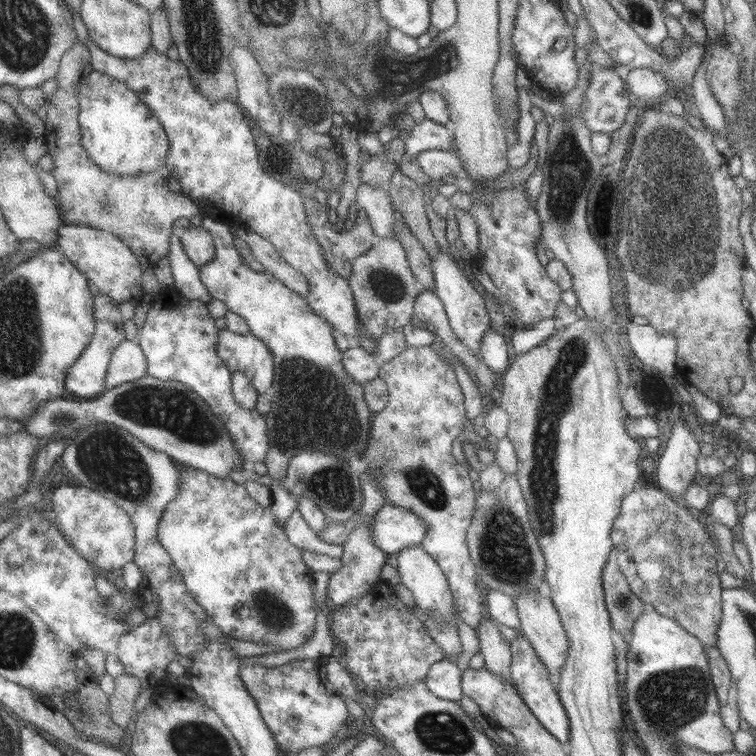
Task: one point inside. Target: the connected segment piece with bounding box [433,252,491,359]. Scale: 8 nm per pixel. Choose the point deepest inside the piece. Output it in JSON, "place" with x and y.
{"place":[469,317]}

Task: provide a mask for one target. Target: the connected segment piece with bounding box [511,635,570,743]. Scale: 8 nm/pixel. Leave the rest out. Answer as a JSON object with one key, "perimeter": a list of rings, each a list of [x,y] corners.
{"perimeter":[[[517,635],[512,640],[512,680],[521,694],[523,704],[533,713],[535,719],[557,740],[564,743],[570,740],[570,725],[568,715],[565,713],[564,706],[560,701],[559,694],[556,693],[554,686],[548,677],[548,668],[529,644],[527,638]]]}

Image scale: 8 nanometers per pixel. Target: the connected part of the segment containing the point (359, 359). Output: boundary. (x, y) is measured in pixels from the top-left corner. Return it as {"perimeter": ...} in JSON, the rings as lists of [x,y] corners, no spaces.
{"perimeter":[[[352,344],[344,352],[344,364],[349,374],[362,385],[379,378],[381,363],[366,347]]]}

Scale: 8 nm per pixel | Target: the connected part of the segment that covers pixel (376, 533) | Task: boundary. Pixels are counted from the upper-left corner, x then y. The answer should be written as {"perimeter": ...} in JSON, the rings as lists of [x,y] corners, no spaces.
{"perimeter":[[[387,504],[373,516],[371,533],[378,547],[388,554],[395,554],[422,544],[427,536],[427,523],[409,509]]]}

